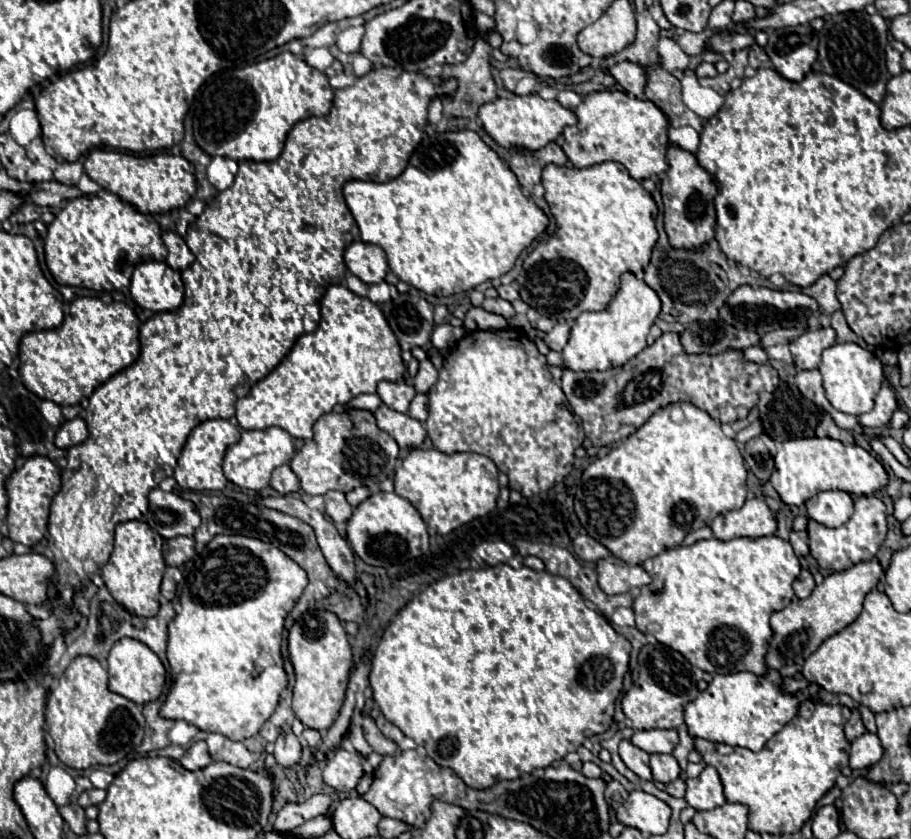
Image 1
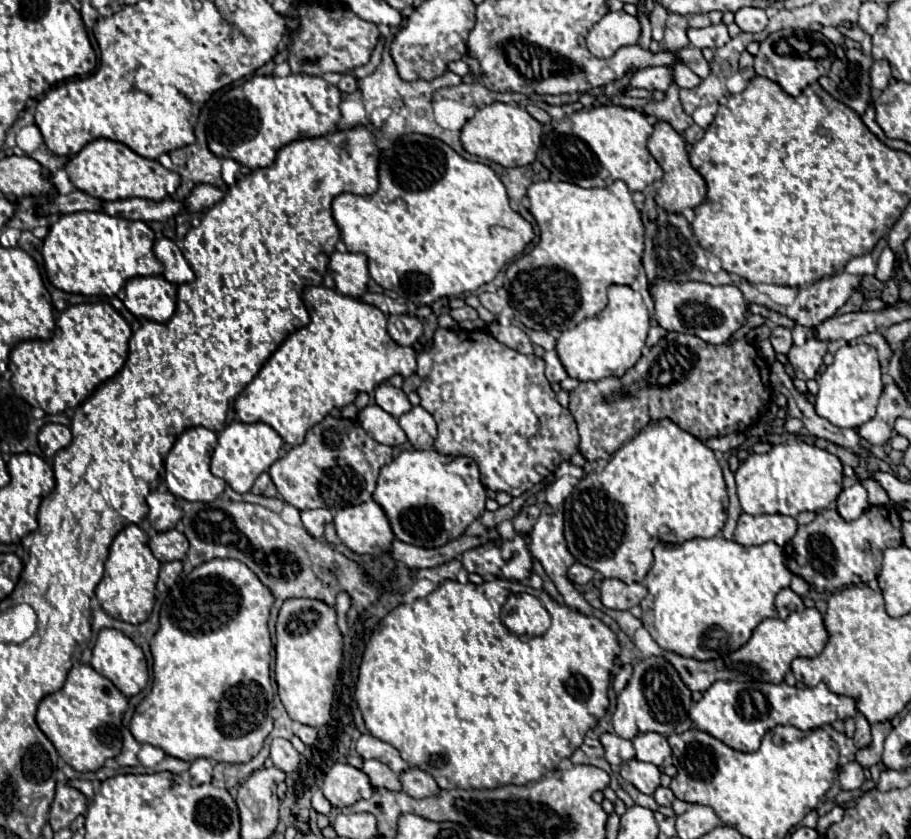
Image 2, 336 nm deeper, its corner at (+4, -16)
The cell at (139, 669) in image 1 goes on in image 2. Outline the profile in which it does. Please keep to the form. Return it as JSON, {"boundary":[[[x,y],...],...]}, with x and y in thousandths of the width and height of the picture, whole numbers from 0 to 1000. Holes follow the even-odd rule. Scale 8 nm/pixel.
{"boundary":[[[113,749],[109,753],[100,794],[117,806],[137,830],[153,827],[164,810],[157,775],[135,753],[124,749]]]}

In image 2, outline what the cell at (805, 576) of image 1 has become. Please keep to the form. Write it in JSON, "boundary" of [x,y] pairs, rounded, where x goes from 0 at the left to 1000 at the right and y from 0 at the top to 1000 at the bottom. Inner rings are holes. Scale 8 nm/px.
{"boundary":[[[859,701],[859,703],[853,708],[851,722],[853,722],[855,737],[859,737],[859,739],[862,739],[868,729],[879,729],[879,727],[884,727],[881,715],[879,715],[868,701]]]}

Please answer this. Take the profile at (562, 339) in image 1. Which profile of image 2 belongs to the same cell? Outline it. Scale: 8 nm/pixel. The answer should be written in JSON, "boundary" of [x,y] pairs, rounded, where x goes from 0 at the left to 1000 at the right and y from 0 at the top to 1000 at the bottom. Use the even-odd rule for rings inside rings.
{"boundary":[[[609,417],[600,420],[600,422],[596,424],[596,429],[600,431],[598,448],[600,448],[600,453],[603,453],[603,455],[616,455],[616,453],[620,453],[620,451],[622,451],[622,443],[620,443],[618,434],[614,431],[614,424],[611,424],[611,420],[609,420]]]}

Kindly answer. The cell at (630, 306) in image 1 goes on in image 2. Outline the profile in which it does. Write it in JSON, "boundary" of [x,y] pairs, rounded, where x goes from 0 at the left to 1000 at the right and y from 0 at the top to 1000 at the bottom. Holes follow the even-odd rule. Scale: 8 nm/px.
{"boundary":[[[668,341],[668,360],[664,369],[651,379],[642,379],[631,391],[620,393],[611,405],[611,424],[627,451],[638,455],[660,453],[666,448],[684,448],[701,427],[712,396],[712,372],[701,348],[690,341]]]}

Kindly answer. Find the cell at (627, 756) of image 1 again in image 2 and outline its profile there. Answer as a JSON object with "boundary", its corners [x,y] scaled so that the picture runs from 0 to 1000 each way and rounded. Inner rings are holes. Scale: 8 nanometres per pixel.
{"boundary":[[[664,872],[664,875],[658,877],[658,884],[664,892],[664,906],[671,913],[679,913],[684,906],[697,903],[697,892],[695,892],[693,882],[686,882],[686,880],[677,877],[677,875]]]}

